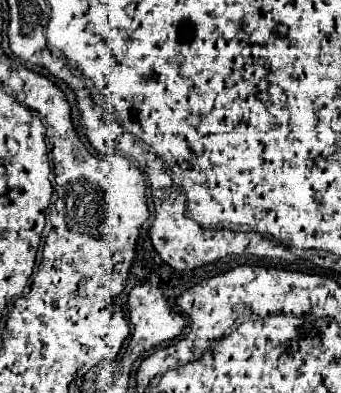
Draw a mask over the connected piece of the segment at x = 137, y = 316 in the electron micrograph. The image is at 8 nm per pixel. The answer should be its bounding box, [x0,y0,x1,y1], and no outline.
[128,284,187,363]

